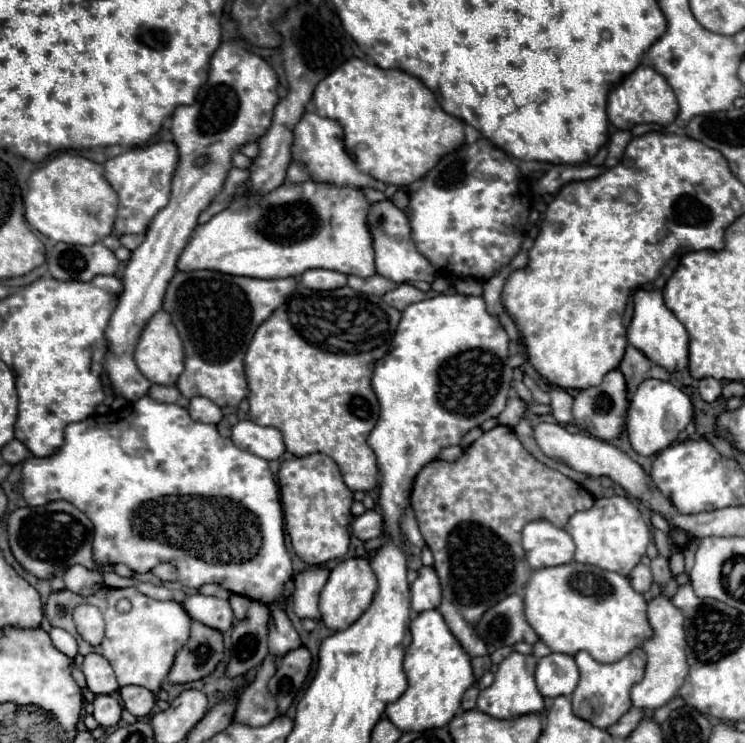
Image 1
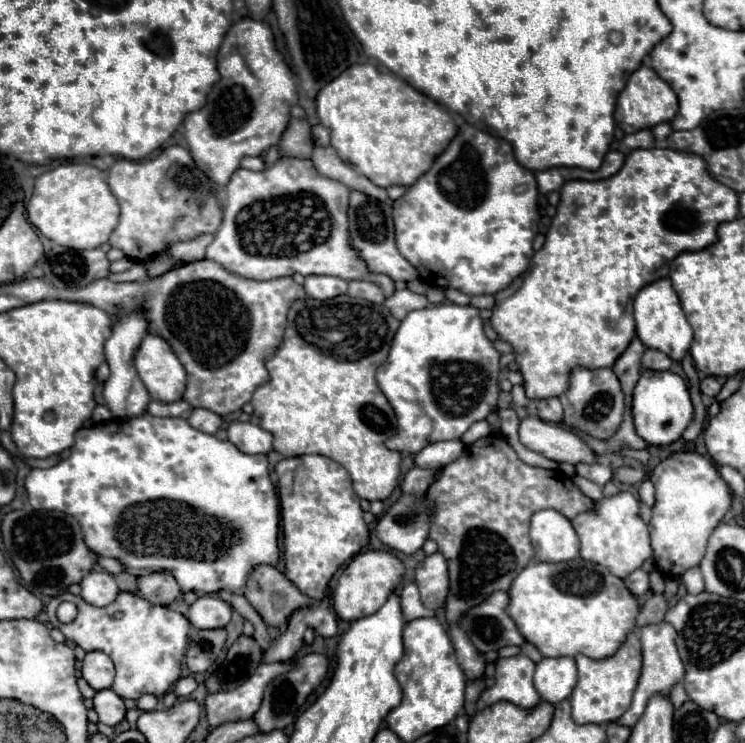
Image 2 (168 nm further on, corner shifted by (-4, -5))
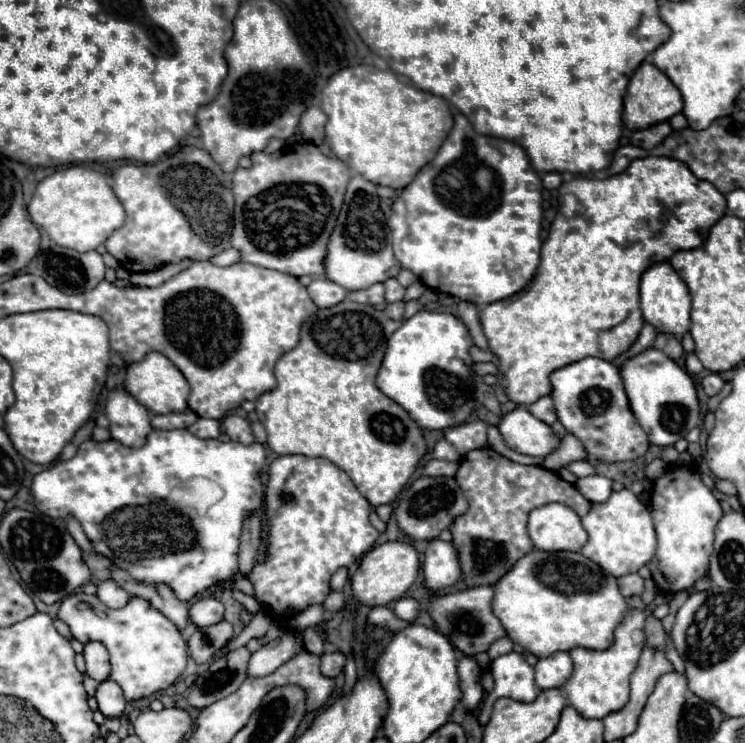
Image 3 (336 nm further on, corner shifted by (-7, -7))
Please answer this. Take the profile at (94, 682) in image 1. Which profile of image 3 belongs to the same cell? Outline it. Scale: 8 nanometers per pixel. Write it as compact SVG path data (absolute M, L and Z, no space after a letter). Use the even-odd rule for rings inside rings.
M88 642L84 646L84 660L86 660L86 674L96 682L104 682L110 678L110 656L104 644Z

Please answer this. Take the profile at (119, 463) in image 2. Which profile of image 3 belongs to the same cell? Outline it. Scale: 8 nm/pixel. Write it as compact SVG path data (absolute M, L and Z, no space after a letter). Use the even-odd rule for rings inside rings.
M186 428L152 430L146 444L140 448L124 446L118 440L86 440L80 444L72 460L56 462L44 472L36 474L30 490L34 496L34 506L42 514L60 520L66 520L68 516L76 518L92 544L106 544L96 546L96 550L112 560L118 568L126 570L132 578L148 584L168 584L176 598L188 602L198 592L204 592L218 582L232 580L238 574L238 548L244 518L264 510L264 484L260 478L264 464L266 450L258 442L244 446L232 440L202 440L190 434ZM190 478L208 478L216 482L224 490L224 498L208 508L206 514L198 514L196 508L182 502L170 502L170 490L186 486Z

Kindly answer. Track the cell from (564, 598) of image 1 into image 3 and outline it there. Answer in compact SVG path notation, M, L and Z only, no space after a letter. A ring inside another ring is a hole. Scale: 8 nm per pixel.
M532 550L500 578L494 590L492 610L508 630L508 638L538 658L546 658L560 650L570 652L576 646L586 650L608 650L614 630L628 614L628 604L620 594L618 580L580 552L548 554Z

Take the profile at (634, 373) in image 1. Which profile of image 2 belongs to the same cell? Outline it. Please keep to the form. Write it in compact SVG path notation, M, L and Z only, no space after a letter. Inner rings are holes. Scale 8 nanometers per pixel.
M647 348L645 354L643 354L643 368L649 368L649 370L669 370L671 366L671 358L659 350L653 350L653 348Z

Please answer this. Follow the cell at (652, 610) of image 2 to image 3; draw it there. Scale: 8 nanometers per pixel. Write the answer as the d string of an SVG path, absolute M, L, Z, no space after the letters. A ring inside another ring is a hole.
M652 614L646 616L646 624L644 624L644 634L646 634L646 644L652 648L660 648L666 644L668 636L664 632L664 626L658 618L654 618Z

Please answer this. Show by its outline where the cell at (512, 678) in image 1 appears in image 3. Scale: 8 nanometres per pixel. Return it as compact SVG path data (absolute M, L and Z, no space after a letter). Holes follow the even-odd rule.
M510 652L496 658L490 670L494 676L494 690L480 704L478 720L482 726L488 722L492 706L498 698L506 696L518 702L534 702L540 694L534 684L534 668L518 652Z

